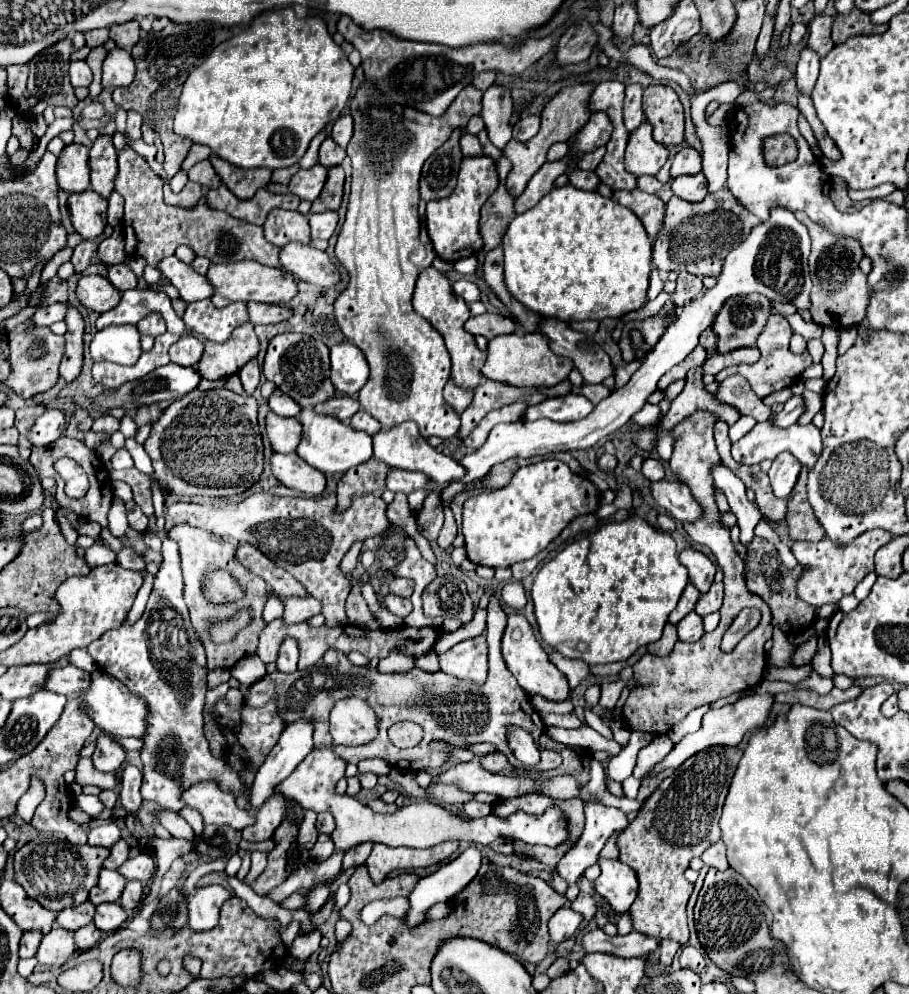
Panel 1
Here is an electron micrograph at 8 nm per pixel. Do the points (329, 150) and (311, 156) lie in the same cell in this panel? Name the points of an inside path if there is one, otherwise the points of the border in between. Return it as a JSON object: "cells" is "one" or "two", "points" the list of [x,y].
{"cells":"two","points":[[319,164],[319,148],[320,145],[324,142],[324,139],[326,139],[327,137]]}

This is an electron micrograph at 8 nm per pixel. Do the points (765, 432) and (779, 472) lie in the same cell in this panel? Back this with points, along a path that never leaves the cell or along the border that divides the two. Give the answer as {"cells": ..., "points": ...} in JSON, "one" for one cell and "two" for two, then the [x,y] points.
{"cells":"two","points":[[774,459],[780,453],[789,451],[801,464]]}

